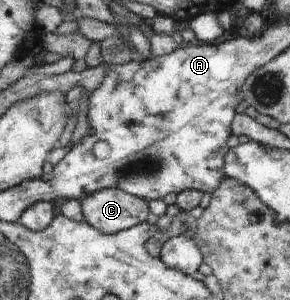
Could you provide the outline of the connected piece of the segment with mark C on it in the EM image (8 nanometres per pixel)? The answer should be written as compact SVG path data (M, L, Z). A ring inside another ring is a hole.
M108 188L80 201L84 221L99 232L112 235L147 220L148 201L120 188Z

